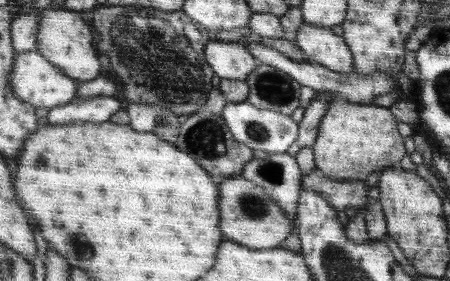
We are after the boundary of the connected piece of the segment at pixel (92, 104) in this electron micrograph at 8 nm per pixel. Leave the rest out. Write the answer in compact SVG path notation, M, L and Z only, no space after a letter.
M113 96L77 98L76 102L57 106L50 111L50 124L70 124L70 122L108 122L114 114L119 113L126 105Z

